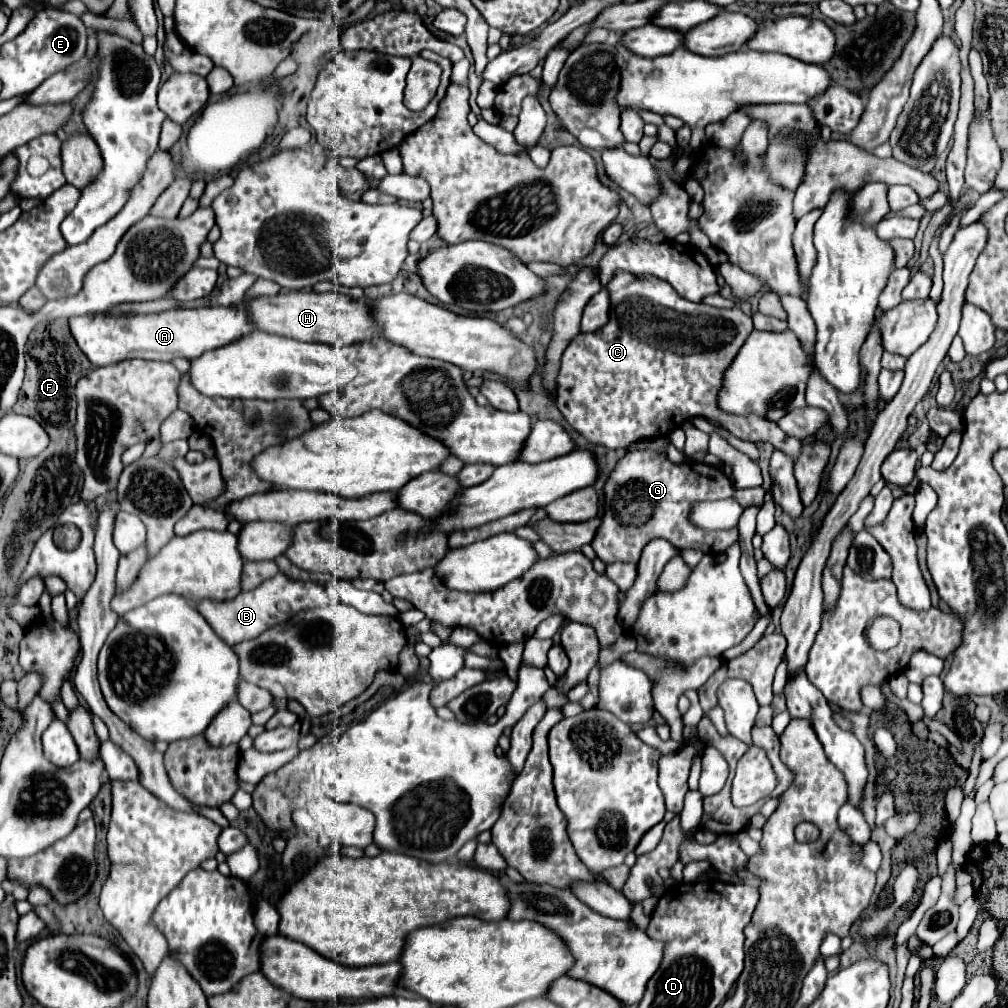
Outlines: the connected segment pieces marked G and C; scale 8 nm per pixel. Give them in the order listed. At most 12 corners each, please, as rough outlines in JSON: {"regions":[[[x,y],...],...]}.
{"regions":[[[628,451],[610,475],[592,547],[638,561],[662,537],[720,555],[738,527],[706,531],[694,503],[762,507],[718,469]],[[616,273],[610,321],[562,355],[560,413],[628,449],[720,421],[792,459],[766,417],[718,407],[754,329],[740,307]]]}

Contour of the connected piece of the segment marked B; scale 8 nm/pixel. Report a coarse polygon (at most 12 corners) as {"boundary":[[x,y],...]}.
{"boundary":[[278,573],[196,611],[232,647],[300,609],[326,605],[322,585]]}

